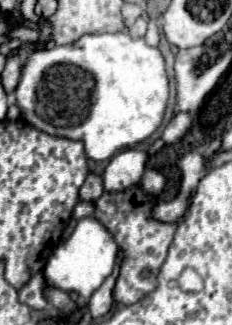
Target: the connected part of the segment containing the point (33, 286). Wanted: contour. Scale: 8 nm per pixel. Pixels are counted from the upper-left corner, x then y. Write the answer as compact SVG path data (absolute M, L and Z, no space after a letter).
M36 273L20 291L20 301L26 303L30 309L44 309L48 305L48 299L44 295L44 275Z

